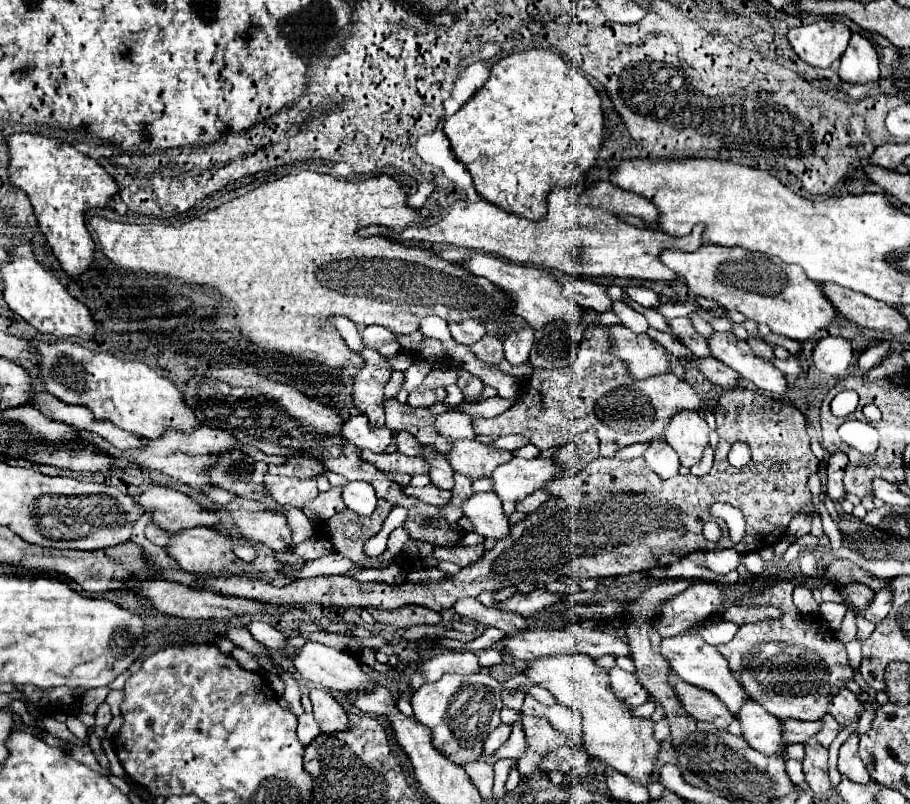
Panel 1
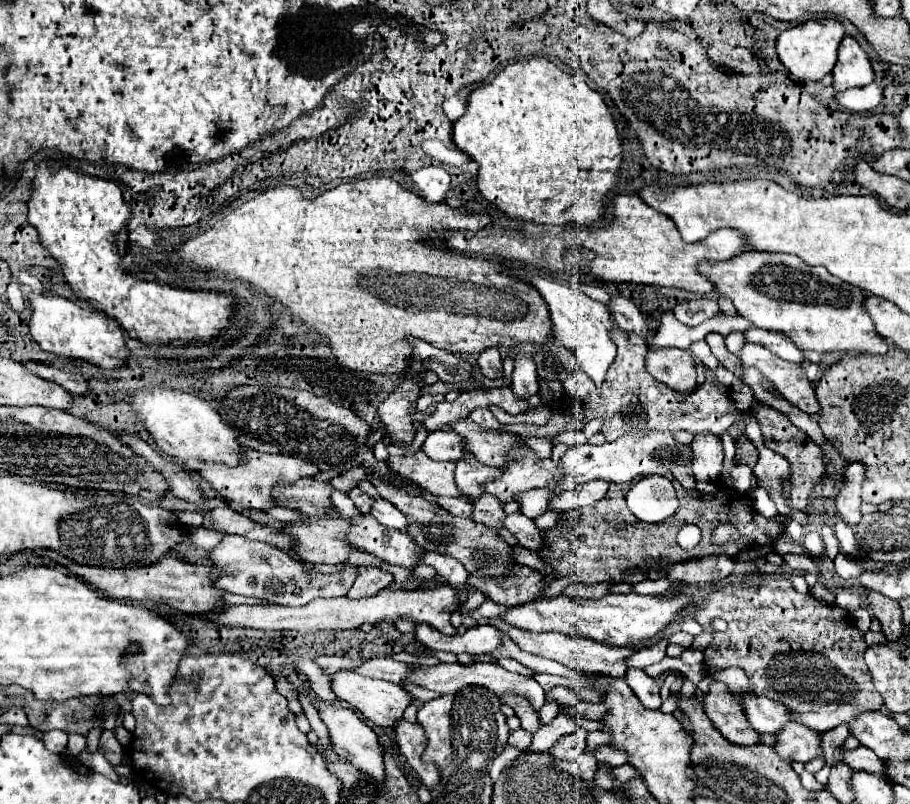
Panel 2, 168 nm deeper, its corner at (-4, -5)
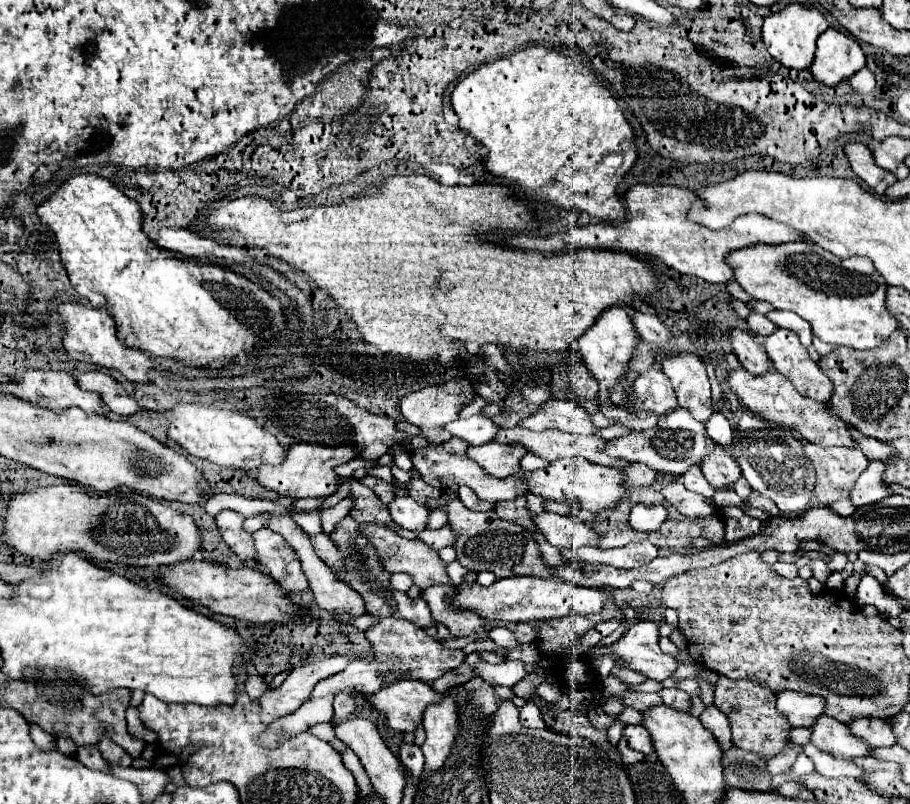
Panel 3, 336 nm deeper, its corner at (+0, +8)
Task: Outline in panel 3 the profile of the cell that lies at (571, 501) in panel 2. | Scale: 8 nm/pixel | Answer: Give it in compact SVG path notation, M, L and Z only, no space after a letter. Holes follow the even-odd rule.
M630 463L630 465L626 465L624 469L622 469L622 473L626 475L626 479L630 481L630 485L638 485L638 487L642 487L642 485L650 485L650 483L654 483L656 481L656 471L652 471L650 467L646 467L646 465L642 465L642 463Z

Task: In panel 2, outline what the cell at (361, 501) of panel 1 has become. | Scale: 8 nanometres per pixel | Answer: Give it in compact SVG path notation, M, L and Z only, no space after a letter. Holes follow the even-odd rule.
M374 500L372 504L372 512L370 512L380 524L388 526L388 528L396 528L396 530L406 530L412 524L412 518L408 518L406 514L402 514L394 504L382 500Z

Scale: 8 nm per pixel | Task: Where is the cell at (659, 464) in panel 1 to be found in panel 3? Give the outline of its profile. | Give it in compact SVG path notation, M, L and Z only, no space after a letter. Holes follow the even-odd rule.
M692 465L692 467L680 477L680 481L684 483L684 487L686 487L688 491L700 493L700 495L704 495L704 497L708 497L708 499L716 493L716 489L702 477L702 471L700 471L698 465Z

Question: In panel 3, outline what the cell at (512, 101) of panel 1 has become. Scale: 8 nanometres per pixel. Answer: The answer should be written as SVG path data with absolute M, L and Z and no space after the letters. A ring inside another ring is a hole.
M530 45L458 81L452 91L452 107L460 119L460 129L488 149L486 171L516 185L526 199L548 201L567 211L578 209L604 221L618 221L624 217L616 187L636 161L634 133L616 99L582 61L542 45Z

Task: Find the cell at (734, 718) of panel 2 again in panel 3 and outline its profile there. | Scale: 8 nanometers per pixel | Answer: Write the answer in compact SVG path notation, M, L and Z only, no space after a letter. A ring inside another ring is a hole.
M724 675L718 677L714 685L714 705L728 717L732 741L744 751L762 753L762 757L772 759L778 751L782 751L788 743L788 721L774 709L774 691L764 689L746 679L732 681Z

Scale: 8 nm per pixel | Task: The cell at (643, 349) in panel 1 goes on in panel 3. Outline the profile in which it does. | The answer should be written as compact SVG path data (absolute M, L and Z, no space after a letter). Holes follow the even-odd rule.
M676 351L662 361L662 373L672 381L678 405L682 405L696 421L706 421L712 415L710 381L698 355Z

